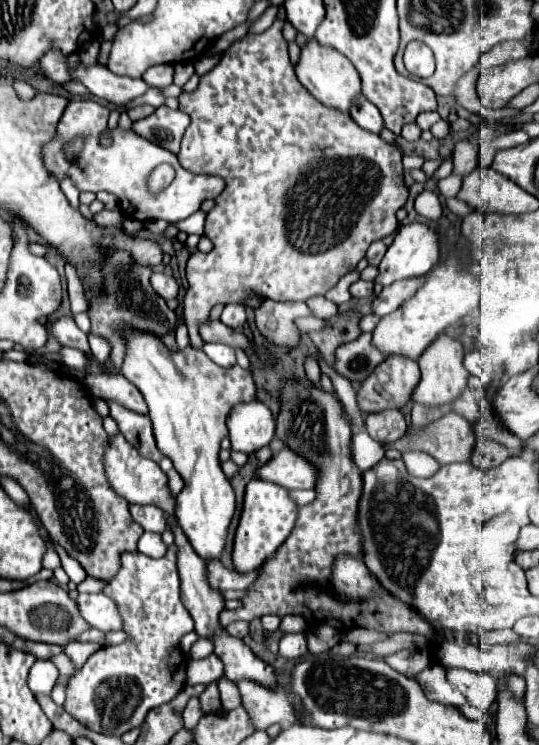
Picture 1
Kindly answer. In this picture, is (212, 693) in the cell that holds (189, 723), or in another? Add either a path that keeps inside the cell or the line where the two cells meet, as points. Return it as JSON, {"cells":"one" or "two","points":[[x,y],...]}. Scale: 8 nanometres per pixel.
{"cells":"two","points":[[199,698],[201,704],[201,711],[204,714]]}

